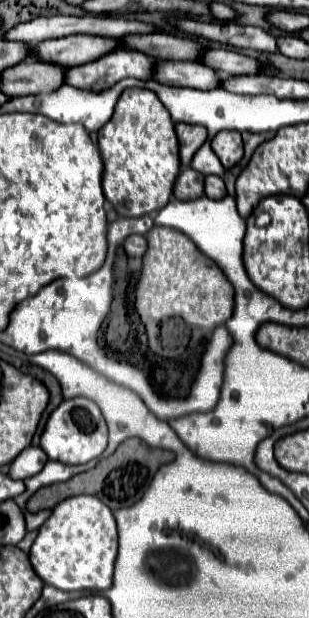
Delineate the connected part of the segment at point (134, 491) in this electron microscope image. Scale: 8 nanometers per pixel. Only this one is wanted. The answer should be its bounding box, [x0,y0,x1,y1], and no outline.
[27,439,173,511]

